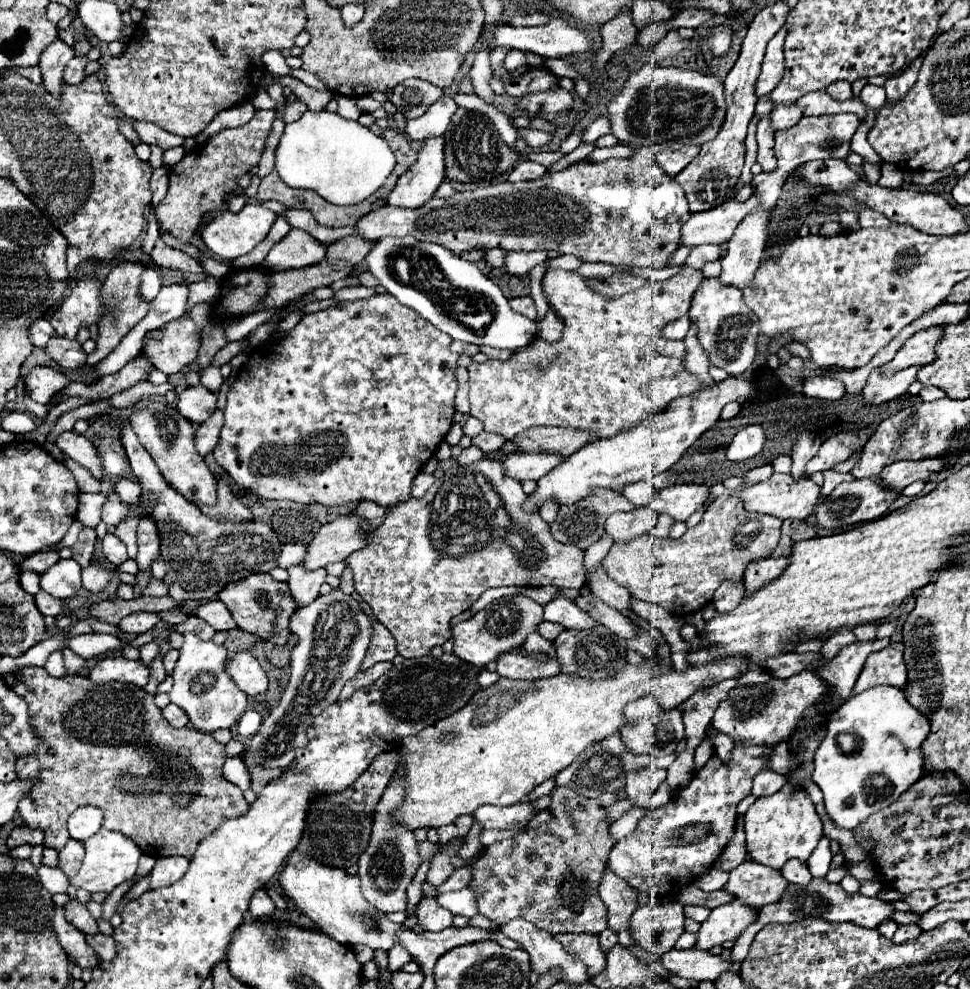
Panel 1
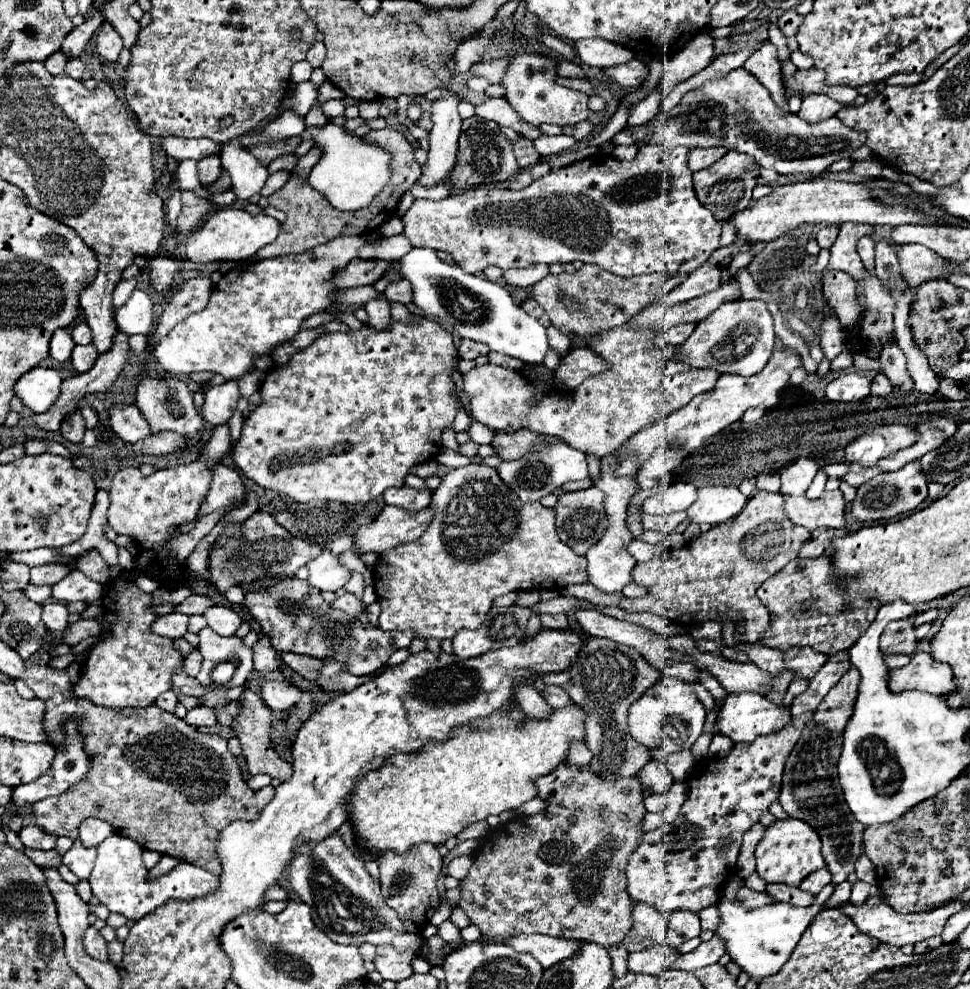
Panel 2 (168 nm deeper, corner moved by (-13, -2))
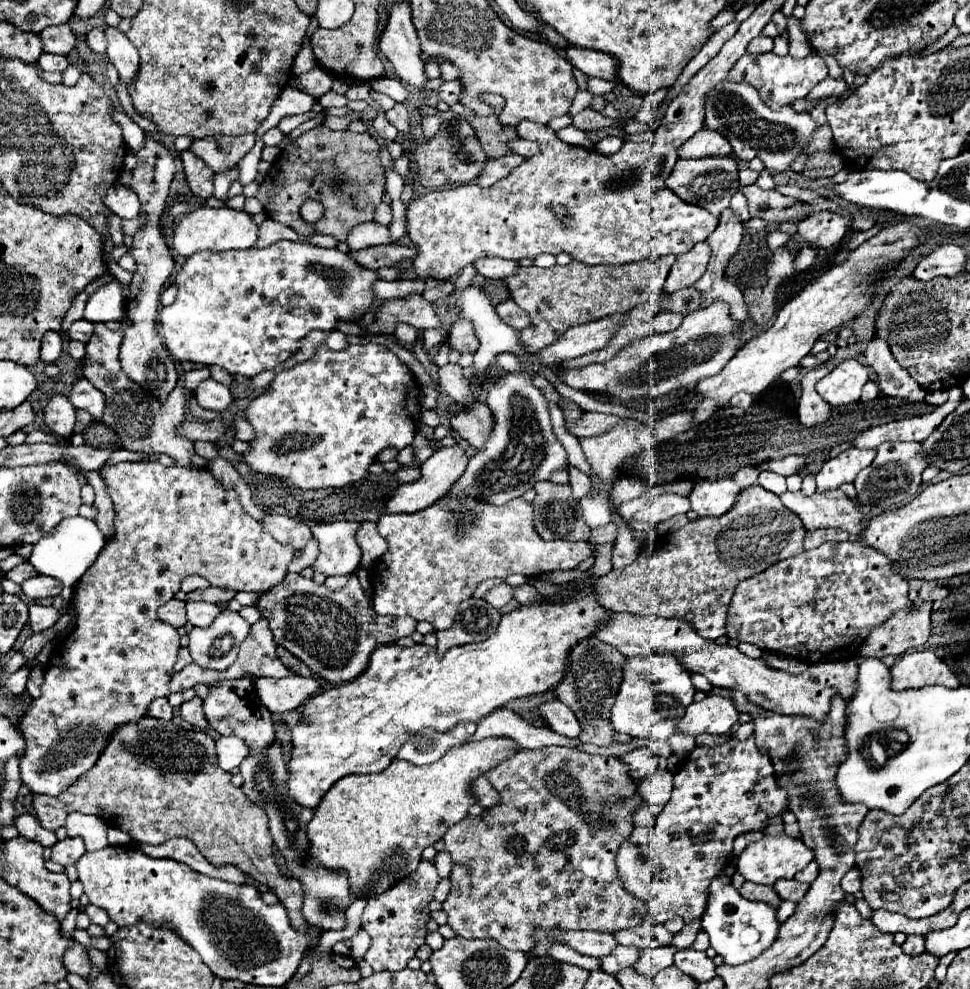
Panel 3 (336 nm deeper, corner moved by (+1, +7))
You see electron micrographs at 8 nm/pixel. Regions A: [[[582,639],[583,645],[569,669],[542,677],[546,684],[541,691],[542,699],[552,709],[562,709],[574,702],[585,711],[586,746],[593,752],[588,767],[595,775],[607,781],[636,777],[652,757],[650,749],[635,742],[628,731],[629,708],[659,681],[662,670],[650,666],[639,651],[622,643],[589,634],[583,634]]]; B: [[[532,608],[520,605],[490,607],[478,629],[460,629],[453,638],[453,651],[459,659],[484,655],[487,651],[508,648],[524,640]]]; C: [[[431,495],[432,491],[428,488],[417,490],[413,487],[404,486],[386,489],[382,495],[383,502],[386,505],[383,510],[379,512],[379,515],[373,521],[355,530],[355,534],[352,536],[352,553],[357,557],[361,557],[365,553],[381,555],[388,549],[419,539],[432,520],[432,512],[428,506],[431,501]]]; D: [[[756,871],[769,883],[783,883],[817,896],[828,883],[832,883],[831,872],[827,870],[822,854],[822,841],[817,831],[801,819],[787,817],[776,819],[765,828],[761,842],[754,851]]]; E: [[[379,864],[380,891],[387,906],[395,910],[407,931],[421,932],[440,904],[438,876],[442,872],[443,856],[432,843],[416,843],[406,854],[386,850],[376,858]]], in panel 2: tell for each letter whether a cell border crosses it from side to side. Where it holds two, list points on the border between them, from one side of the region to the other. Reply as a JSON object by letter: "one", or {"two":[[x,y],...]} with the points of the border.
{"A":{"two":[[546,684],[559,684],[572,701]]},"B":"one","C":{"two":[[386,506],[399,506],[410,512],[418,511],[428,506]]},"D":{"two":[[825,867],[822,866],[812,871],[799,885]]},"E":"one"}

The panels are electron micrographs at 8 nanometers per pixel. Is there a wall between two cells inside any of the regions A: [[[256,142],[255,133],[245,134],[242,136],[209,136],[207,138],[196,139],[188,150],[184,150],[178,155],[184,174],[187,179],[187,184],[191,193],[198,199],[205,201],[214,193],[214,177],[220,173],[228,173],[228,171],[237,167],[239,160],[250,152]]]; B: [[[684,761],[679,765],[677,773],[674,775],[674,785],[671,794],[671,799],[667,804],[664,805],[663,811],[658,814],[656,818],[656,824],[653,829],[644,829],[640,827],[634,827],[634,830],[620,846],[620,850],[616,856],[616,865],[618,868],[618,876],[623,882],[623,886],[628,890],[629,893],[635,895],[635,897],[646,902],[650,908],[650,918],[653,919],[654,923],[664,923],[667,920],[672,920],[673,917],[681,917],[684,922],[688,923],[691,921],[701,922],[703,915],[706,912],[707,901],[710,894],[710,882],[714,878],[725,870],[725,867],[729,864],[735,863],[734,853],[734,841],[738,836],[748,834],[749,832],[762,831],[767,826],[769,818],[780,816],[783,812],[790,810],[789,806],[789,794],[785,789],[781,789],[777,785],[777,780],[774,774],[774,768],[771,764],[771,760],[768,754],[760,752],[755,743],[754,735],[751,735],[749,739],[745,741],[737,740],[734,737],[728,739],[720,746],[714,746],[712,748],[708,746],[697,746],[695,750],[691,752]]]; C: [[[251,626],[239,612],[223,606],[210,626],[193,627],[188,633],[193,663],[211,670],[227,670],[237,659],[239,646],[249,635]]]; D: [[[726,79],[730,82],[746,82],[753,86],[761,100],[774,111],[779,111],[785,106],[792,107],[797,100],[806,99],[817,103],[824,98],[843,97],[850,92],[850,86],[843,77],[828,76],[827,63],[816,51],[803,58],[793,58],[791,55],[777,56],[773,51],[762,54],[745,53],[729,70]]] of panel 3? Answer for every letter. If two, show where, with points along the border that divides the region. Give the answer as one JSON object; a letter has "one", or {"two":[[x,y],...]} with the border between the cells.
{"A":{"two":[[188,150],[197,155],[216,174]]},"B":"one","C":"one","D":{"two":[[827,77],[819,81],[807,93],[806,99]]}}

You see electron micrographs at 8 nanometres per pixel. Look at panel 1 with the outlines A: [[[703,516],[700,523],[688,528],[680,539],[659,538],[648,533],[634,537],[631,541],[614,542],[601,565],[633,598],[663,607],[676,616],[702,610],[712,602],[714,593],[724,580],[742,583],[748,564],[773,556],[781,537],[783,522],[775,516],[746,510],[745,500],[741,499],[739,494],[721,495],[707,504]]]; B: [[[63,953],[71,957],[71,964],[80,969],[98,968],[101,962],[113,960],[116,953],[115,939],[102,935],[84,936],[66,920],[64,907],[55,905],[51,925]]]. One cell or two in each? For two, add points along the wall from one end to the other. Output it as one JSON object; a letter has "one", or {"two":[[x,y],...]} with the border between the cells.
{"A":"one","B":{"two":[[86,936],[85,940],[97,954],[100,962]]}}

